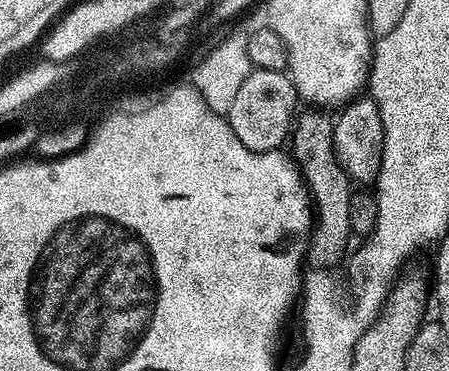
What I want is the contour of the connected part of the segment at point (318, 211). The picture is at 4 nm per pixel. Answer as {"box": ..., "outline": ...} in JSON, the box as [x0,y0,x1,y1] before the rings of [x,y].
{"box":[290,111,354,269],"outline":[[[324,111],[304,112],[297,116],[290,134],[290,156],[300,169],[300,176],[308,188],[314,210],[306,261],[309,266],[317,269],[332,269],[339,266],[336,264],[340,260],[340,264],[345,260],[349,252],[348,240],[353,240],[354,237],[350,227],[350,195],[354,189],[336,158],[332,142],[333,118]]]}

